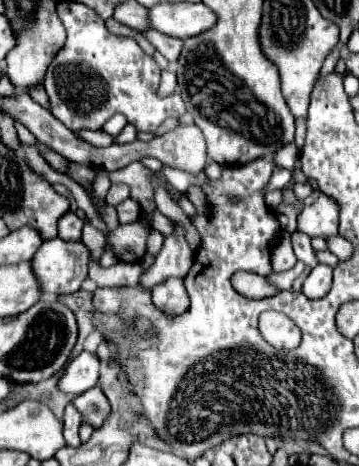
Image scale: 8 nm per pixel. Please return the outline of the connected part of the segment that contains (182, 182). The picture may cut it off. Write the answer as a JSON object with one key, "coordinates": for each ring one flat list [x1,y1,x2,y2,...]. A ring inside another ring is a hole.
{"coordinates":[[163,165,161,173,163,173,163,177,167,177,169,185,175,187,175,189,179,189,179,191,187,191,193,185,195,187,201,187,201,185,205,185,205,181,209,181,203,171,199,175,193,175,193,173,185,173,185,171,179,171,179,169,173,169,173,167]]}

